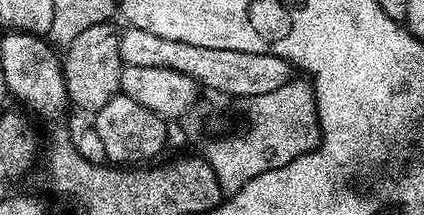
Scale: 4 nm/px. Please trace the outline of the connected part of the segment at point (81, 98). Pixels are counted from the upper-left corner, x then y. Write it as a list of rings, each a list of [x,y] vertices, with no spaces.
[[[113,22],[91,25],[89,29],[84,29],[84,33],[80,33],[80,37],[76,37],[76,41],[72,41],[65,47],[64,54],[61,56],[66,98],[73,106],[75,103],[82,111],[97,113],[100,109],[104,109],[104,105],[108,105],[108,101],[112,101],[114,95],[119,94],[120,73],[124,64],[118,44],[120,31],[119,28],[116,29],[114,26]]]

